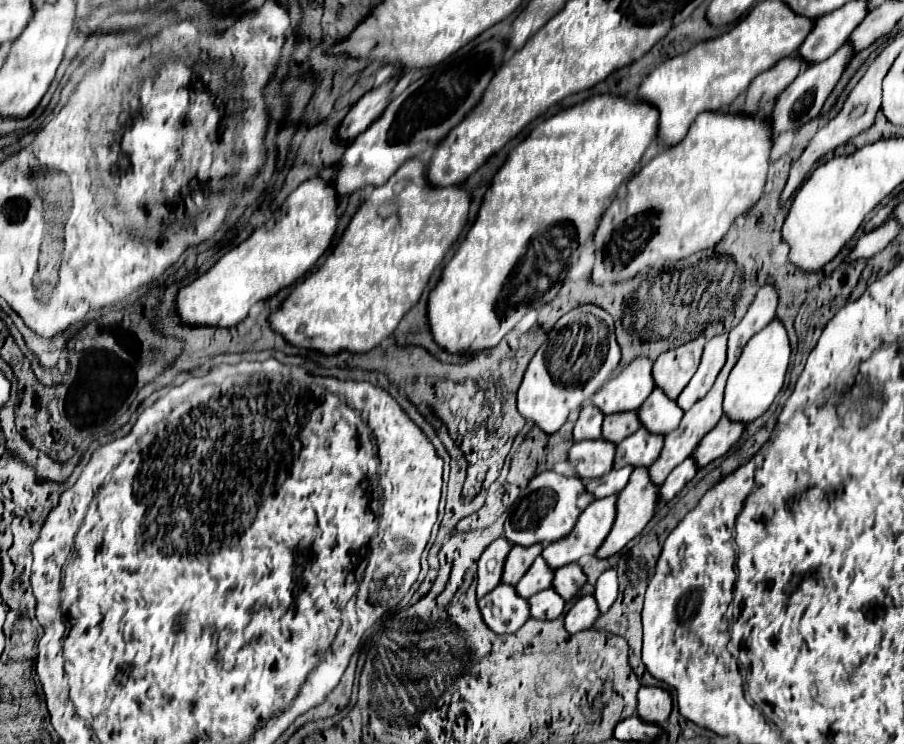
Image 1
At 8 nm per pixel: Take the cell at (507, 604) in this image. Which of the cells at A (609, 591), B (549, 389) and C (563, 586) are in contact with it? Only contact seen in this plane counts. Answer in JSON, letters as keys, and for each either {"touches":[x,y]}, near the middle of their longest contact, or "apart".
{"A":"apart","B":"apart","C":"apart"}

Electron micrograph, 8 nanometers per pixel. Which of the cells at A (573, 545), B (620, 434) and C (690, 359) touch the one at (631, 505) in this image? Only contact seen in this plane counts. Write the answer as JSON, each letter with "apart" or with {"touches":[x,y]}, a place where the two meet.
{"A":{"touches":[610,528]},"B":"apart","C":"apart"}

